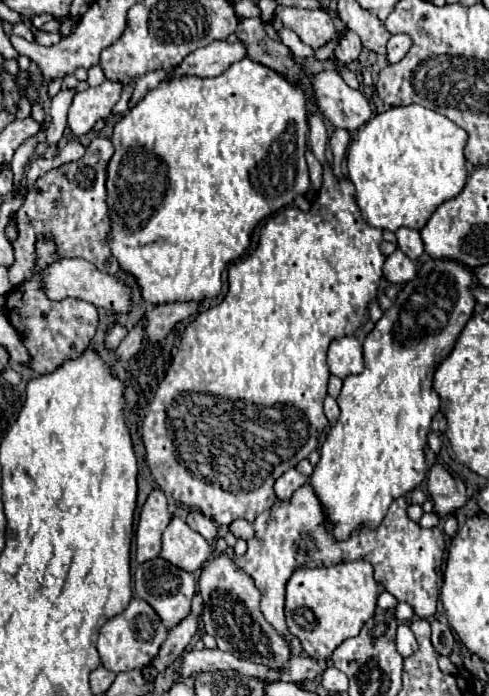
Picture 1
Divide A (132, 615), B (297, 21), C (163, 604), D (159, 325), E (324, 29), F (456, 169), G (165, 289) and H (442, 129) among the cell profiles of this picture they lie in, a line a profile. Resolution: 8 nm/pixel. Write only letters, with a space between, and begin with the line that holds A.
A
B E
C
D
F H
G

